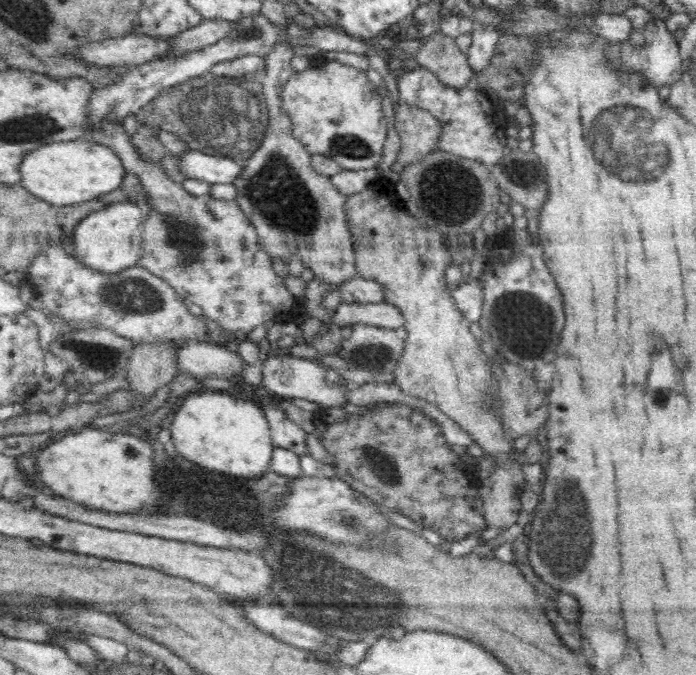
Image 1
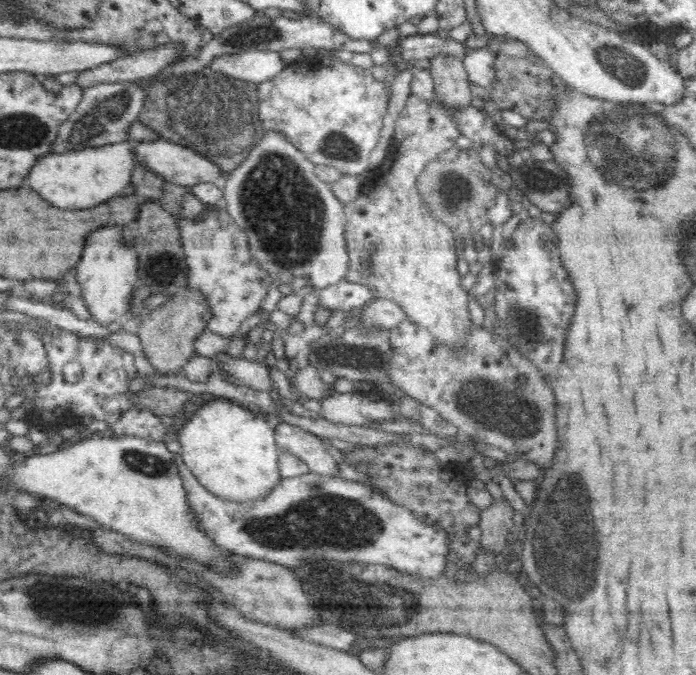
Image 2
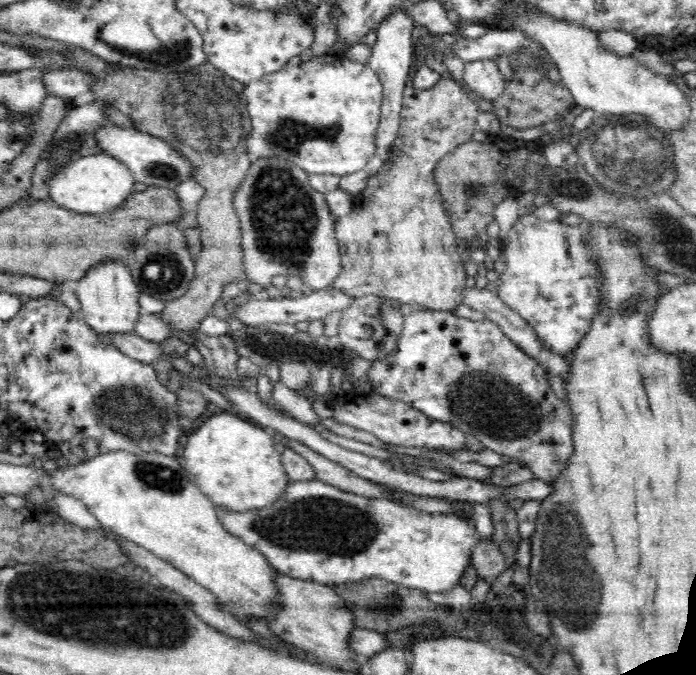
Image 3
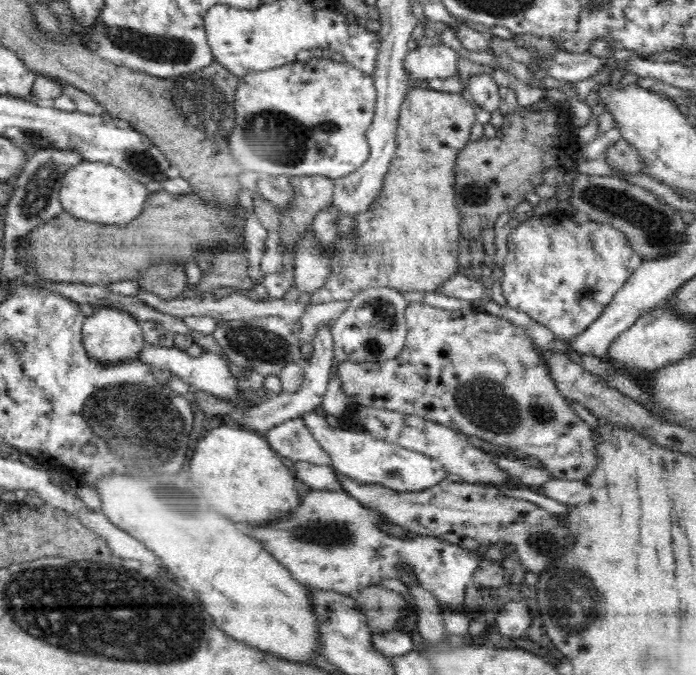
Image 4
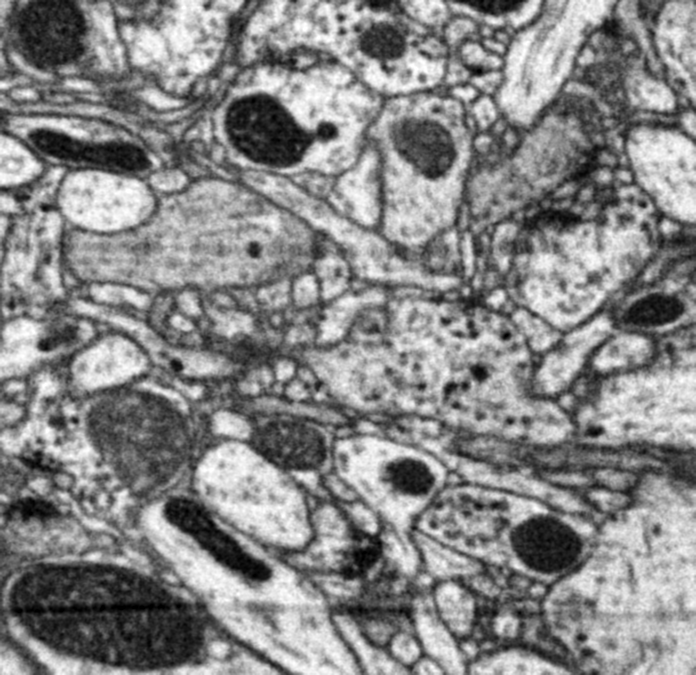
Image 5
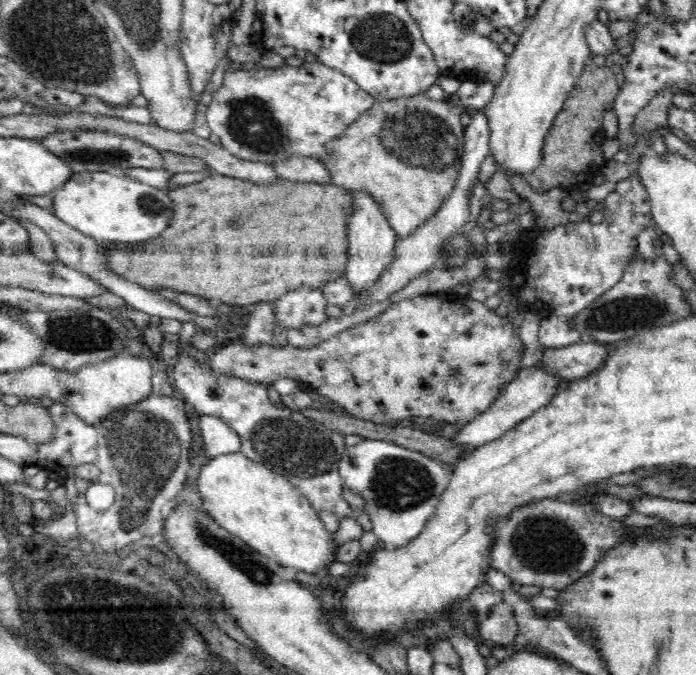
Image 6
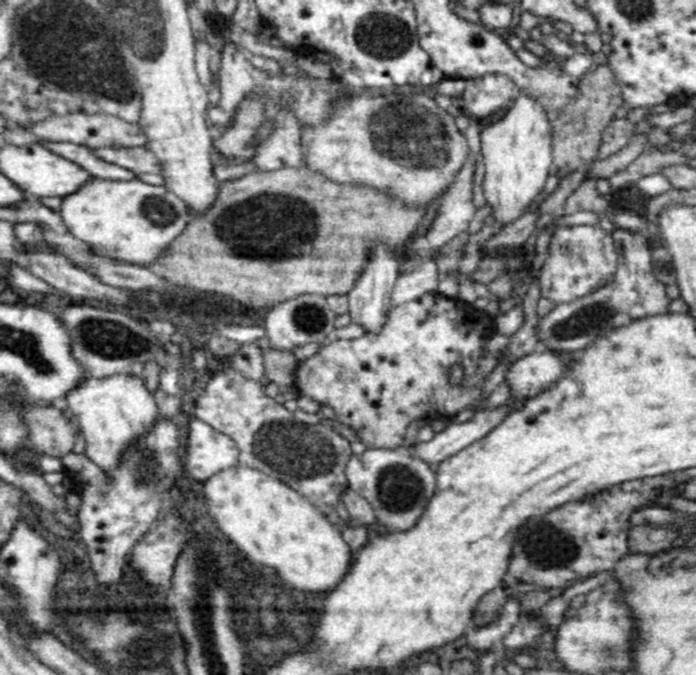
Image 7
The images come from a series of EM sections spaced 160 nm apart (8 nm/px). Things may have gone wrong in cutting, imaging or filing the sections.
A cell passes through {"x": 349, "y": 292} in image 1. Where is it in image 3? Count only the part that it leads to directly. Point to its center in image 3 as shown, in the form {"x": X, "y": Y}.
{"x": 315, "y": 307}

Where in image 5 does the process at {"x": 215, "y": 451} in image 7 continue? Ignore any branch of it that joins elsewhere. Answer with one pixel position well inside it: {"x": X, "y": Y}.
{"x": 227, "y": 424}

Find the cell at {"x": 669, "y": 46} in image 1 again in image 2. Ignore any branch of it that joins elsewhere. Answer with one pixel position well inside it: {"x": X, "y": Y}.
{"x": 598, "y": 64}

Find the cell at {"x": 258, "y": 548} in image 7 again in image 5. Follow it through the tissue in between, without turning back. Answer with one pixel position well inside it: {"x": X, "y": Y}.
{"x": 250, "y": 492}

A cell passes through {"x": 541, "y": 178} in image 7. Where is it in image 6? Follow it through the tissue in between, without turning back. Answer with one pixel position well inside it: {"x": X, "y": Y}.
{"x": 541, "y": 74}

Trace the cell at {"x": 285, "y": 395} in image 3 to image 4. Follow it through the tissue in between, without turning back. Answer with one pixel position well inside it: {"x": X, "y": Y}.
{"x": 359, "y": 455}

